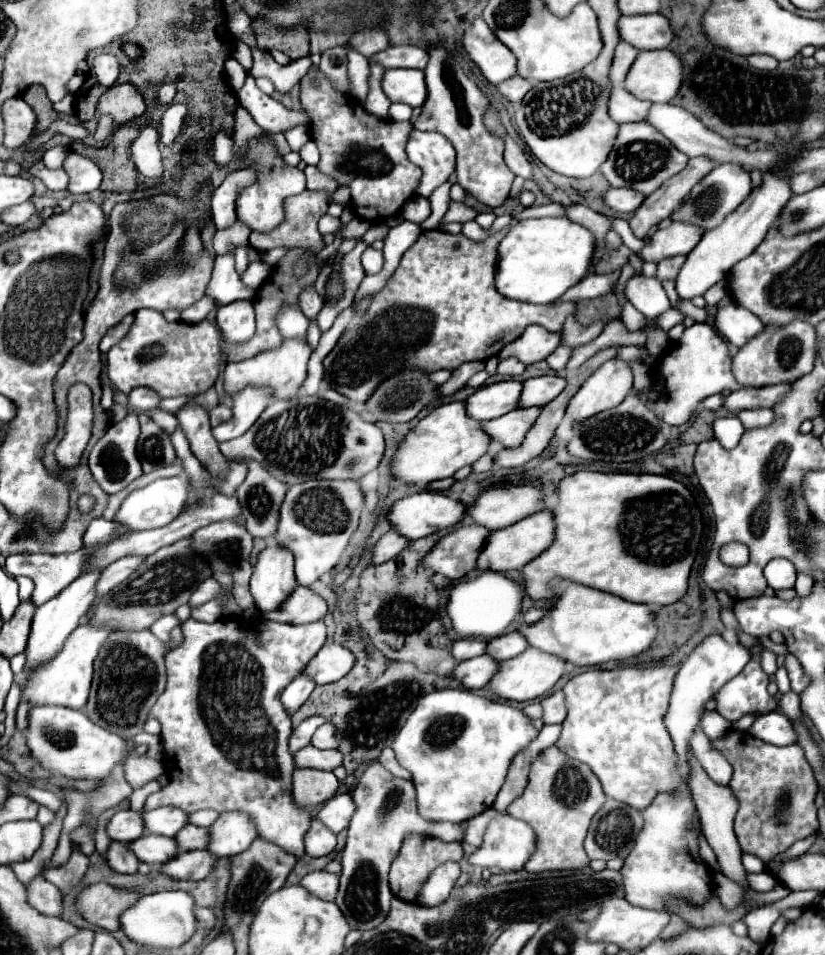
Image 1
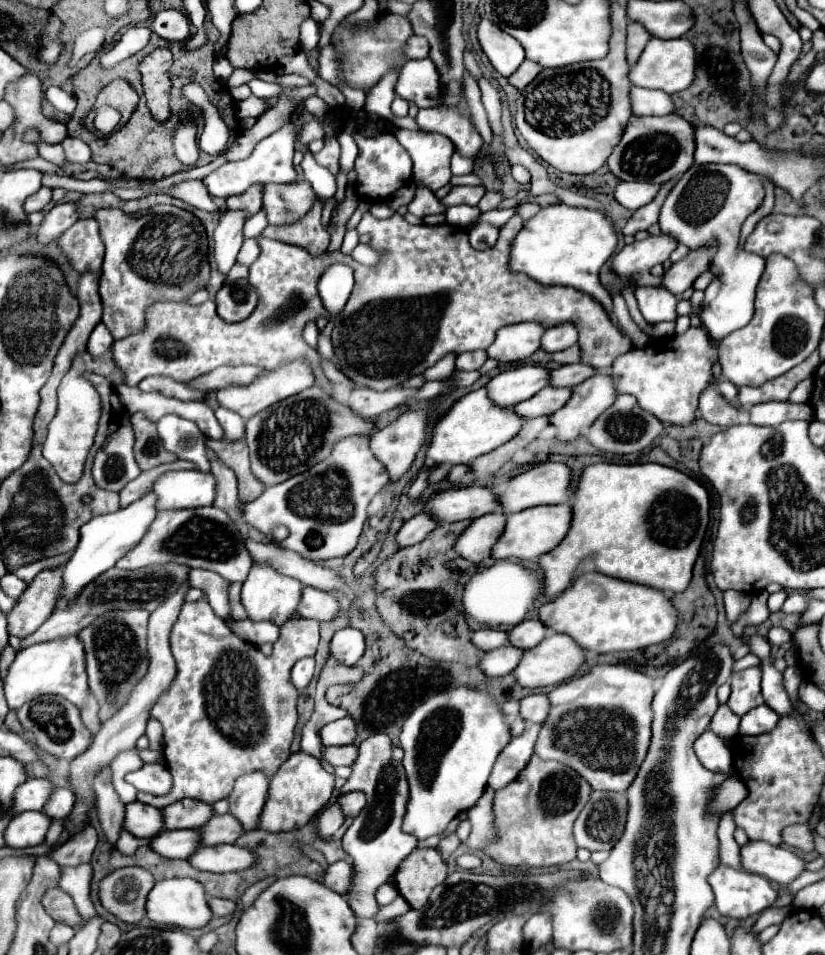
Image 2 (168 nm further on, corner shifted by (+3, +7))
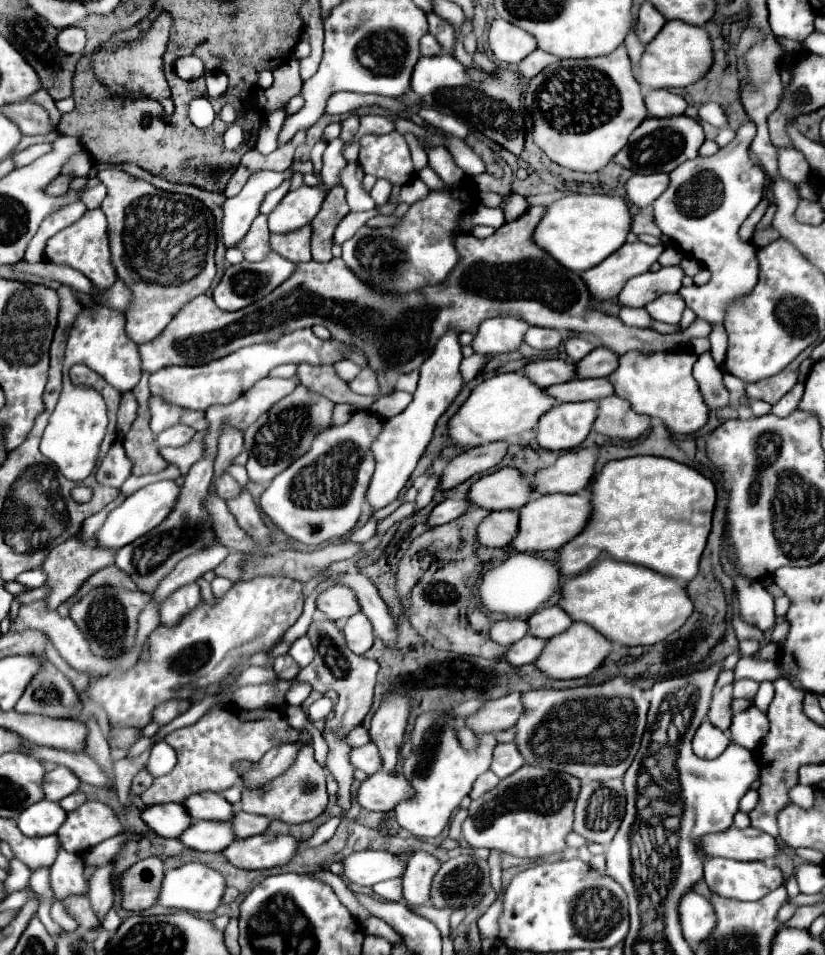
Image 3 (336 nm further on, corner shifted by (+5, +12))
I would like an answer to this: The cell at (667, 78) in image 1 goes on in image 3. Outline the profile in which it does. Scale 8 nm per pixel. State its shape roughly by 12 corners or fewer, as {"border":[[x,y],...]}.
{"border":[[669,20],[647,44],[637,80],[685,88],[713,64],[709,32]]}

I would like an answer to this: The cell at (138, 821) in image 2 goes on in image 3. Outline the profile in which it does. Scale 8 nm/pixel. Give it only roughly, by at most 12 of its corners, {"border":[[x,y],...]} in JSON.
{"border":[[181,804],[149,806],[143,822],[163,838],[179,838],[193,818]]}

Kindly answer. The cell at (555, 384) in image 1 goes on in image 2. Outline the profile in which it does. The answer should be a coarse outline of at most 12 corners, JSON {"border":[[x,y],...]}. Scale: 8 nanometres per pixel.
{"border":[[585,363],[551,371],[551,387],[575,387],[597,371]]}

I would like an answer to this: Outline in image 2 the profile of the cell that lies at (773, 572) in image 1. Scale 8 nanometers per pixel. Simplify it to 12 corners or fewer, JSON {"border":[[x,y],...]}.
{"border":[[785,589],[770,594],[767,601],[769,611],[779,611],[785,599]]}

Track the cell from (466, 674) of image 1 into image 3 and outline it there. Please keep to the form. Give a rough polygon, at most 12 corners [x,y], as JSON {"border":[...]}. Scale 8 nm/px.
{"border":[[529,634],[507,650],[515,666],[535,662],[545,640]]}

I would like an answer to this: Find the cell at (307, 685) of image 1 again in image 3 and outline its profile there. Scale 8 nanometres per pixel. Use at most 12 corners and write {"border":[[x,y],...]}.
{"border":[[307,636],[293,642],[289,654],[301,668],[313,660],[315,650]]}

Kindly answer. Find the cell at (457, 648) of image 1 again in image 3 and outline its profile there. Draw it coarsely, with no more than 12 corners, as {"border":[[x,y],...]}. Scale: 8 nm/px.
{"border":[[501,620],[491,638],[511,646],[529,634],[525,620]]}

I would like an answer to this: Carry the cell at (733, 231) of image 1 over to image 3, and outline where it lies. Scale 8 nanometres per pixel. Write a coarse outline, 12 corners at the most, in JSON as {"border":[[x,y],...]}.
{"border":[[679,266],[639,274],[617,296],[621,308],[645,308],[679,292]]}

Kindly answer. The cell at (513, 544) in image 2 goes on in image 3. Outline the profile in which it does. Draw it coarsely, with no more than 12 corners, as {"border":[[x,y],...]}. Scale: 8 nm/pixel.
{"border":[[545,494],[519,508],[517,552],[559,550],[591,518],[589,494]]}

